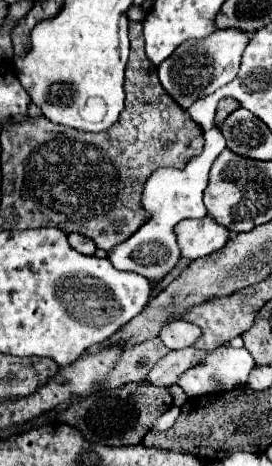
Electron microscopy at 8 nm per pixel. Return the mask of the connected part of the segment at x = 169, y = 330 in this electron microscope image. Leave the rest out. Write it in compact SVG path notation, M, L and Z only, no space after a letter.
M174 320L168 322L162 330L160 330L160 340L170 348L170 350L180 350L186 346L192 346L194 340L200 336L200 328L184 322L184 320Z

